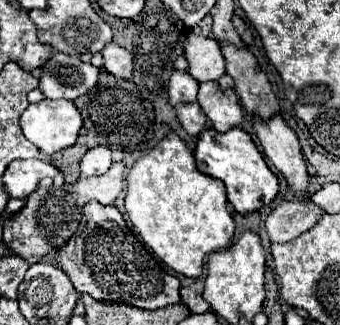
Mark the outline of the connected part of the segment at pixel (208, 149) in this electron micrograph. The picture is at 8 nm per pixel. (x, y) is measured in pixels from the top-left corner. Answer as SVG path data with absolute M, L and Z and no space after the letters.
M207 127L197 137L197 147L195 147L193 155L195 155L197 169L201 173L221 179L225 183L227 199L235 207L237 213L251 213L251 211L257 211L257 209L269 205L279 191L279 181L277 181L275 173L263 161L263 155L255 147L251 135L247 131L243 131L241 127L233 127L225 133L219 133L213 127Z

